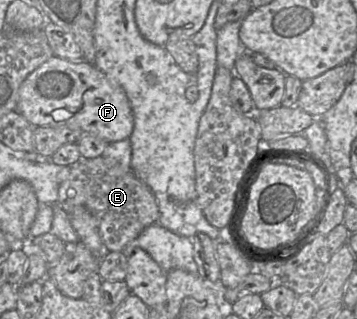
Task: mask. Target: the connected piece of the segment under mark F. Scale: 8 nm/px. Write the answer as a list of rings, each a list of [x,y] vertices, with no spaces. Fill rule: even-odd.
[[[54,55],[22,82],[16,111],[33,127],[67,127],[107,143],[129,139],[134,128],[130,102],[119,85],[92,63],[85,60],[71,62]],[[59,109],[68,110],[72,116],[67,120],[54,120],[51,112]]]

